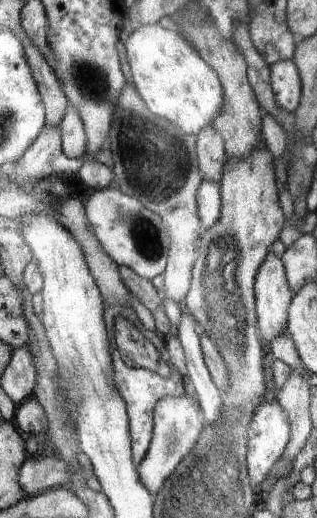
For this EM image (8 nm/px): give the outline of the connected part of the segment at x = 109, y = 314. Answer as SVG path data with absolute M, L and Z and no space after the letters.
M106 304L104 307L105 326L109 328L109 353L112 358L111 384L115 388L116 392L124 399L125 405L128 407L129 433L132 435L133 462L139 465L142 460L144 460L150 444L152 444L153 429L156 427L156 424L153 422L153 410L156 408L157 402L160 401L162 397L184 396L186 394L184 391L184 382L181 374L177 370L172 370L172 374L169 374L167 377L163 377L142 367L128 366L128 364L122 360L122 356L120 356L120 352L118 352L118 346L114 345L112 327L114 326L115 318L117 316L134 318L132 322L134 324L140 324L140 322L136 320L138 316L136 316L134 309L132 310L132 308L128 308L128 304Z

